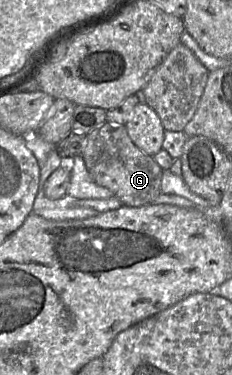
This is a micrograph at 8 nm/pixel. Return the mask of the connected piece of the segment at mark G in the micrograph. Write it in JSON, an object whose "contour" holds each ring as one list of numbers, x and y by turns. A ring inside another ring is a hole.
{"contour":[[106,122,88,134,82,157,92,180,109,189,123,206,140,207,153,204,161,194,163,170,152,156,141,151,132,142,125,125]]}

